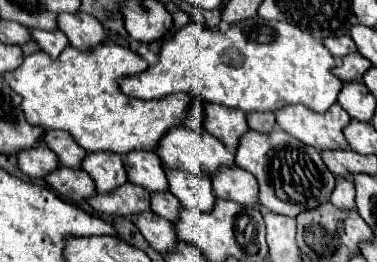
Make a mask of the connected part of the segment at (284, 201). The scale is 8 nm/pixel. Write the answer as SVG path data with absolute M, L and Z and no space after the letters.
M279 128L271 134L249 130L241 138L235 154L235 164L257 178L261 190L259 200L267 210L291 218L297 218L301 212L329 202L329 196L335 188L335 176L327 170L321 154Z

